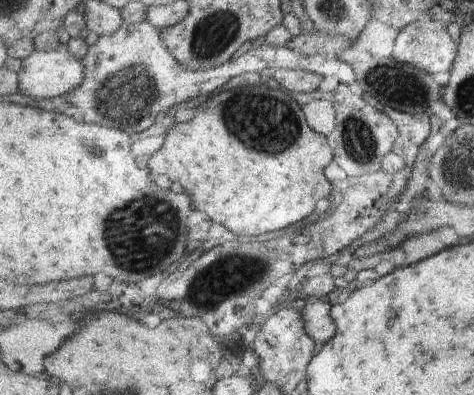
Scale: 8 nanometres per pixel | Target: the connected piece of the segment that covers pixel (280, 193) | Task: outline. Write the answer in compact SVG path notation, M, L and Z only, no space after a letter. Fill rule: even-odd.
M245 86L215 94L191 122L176 123L148 169L179 182L199 211L242 238L286 229L311 216L317 201L334 192L323 174L333 160L329 138L311 130L295 98L267 86Z

